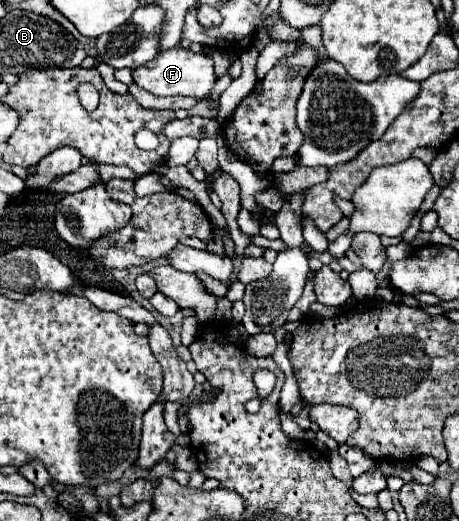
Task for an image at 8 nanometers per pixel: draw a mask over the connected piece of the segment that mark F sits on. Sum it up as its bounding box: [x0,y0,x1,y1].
[132,47,216,99]

